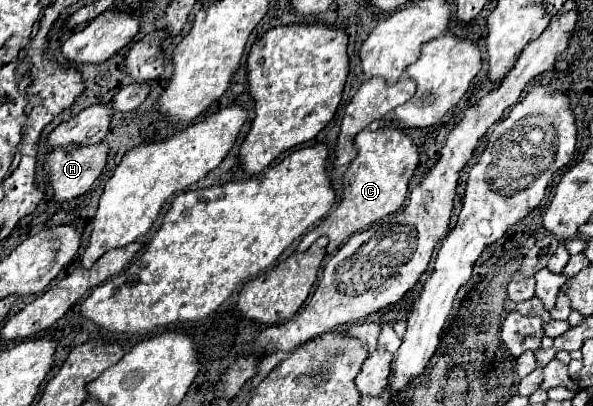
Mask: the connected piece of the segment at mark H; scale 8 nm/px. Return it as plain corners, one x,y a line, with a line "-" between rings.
105,141
97,143
97,145
71,145
71,147
57,147
51,151
47,163
45,163
45,171
49,177
49,183
55,191
55,201
63,203
69,199
75,199
83,193
87,193
91,189
91,185
95,183
95,179
103,173
105,165
107,165
107,153
109,153
109,145

